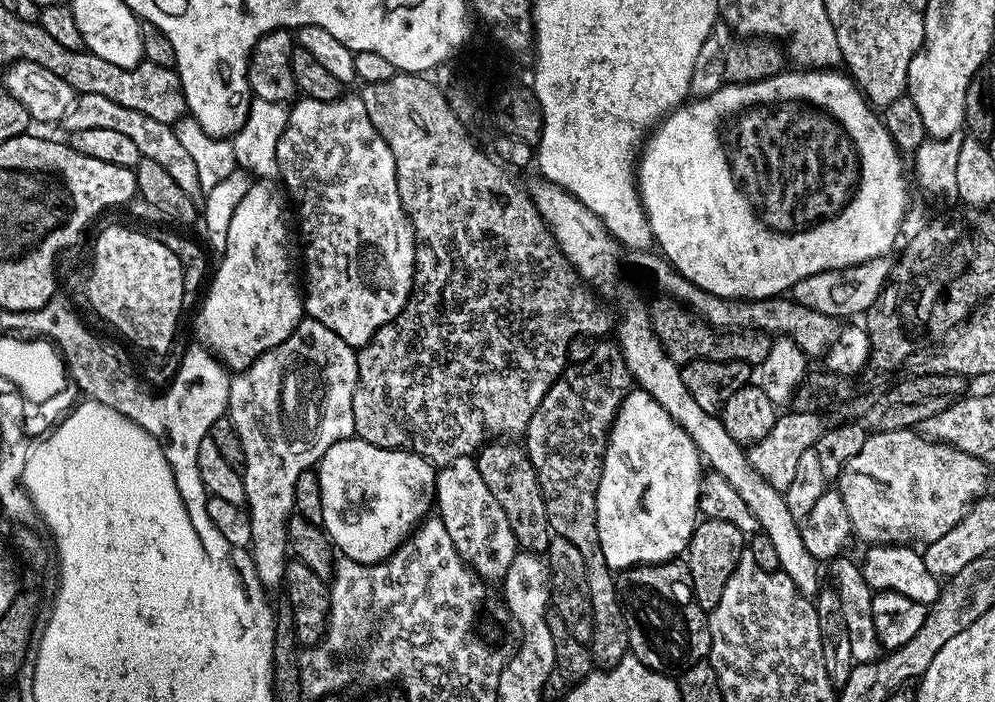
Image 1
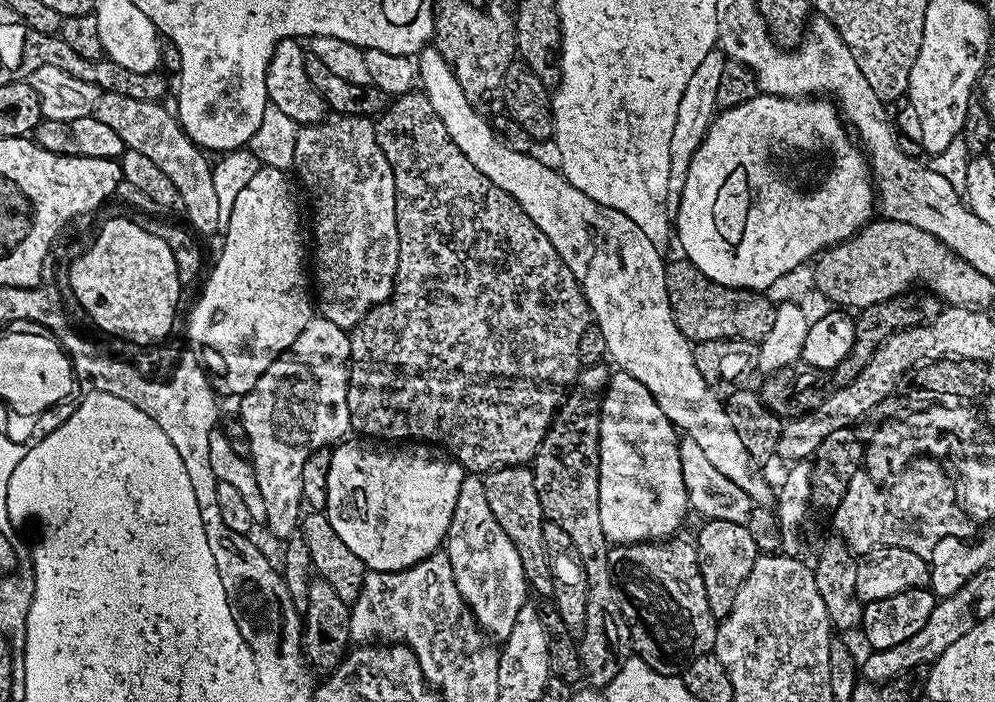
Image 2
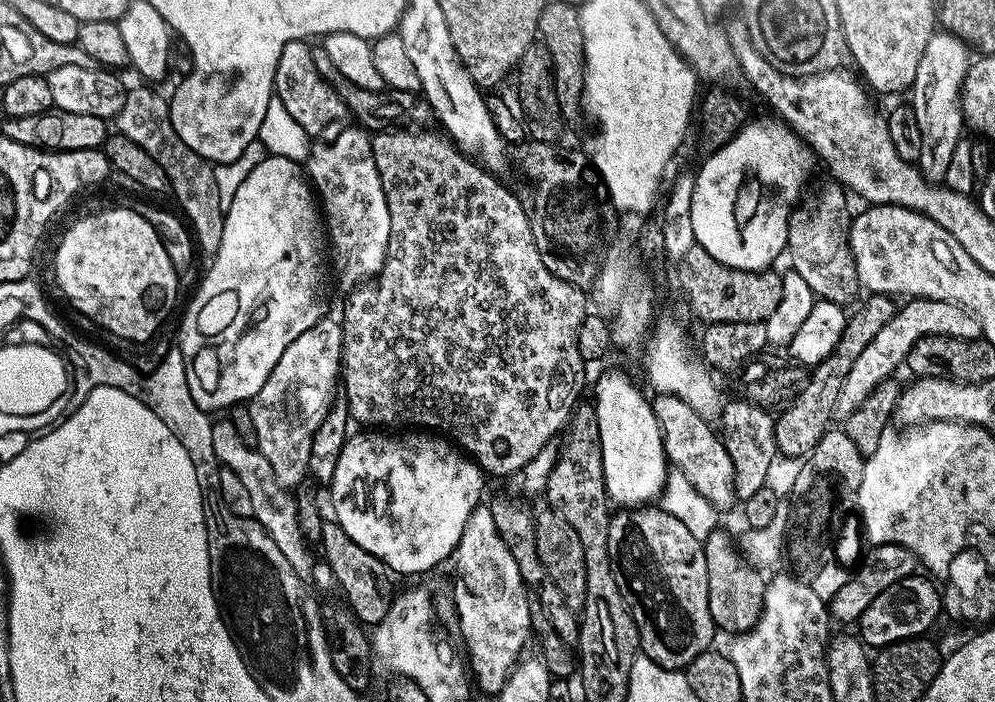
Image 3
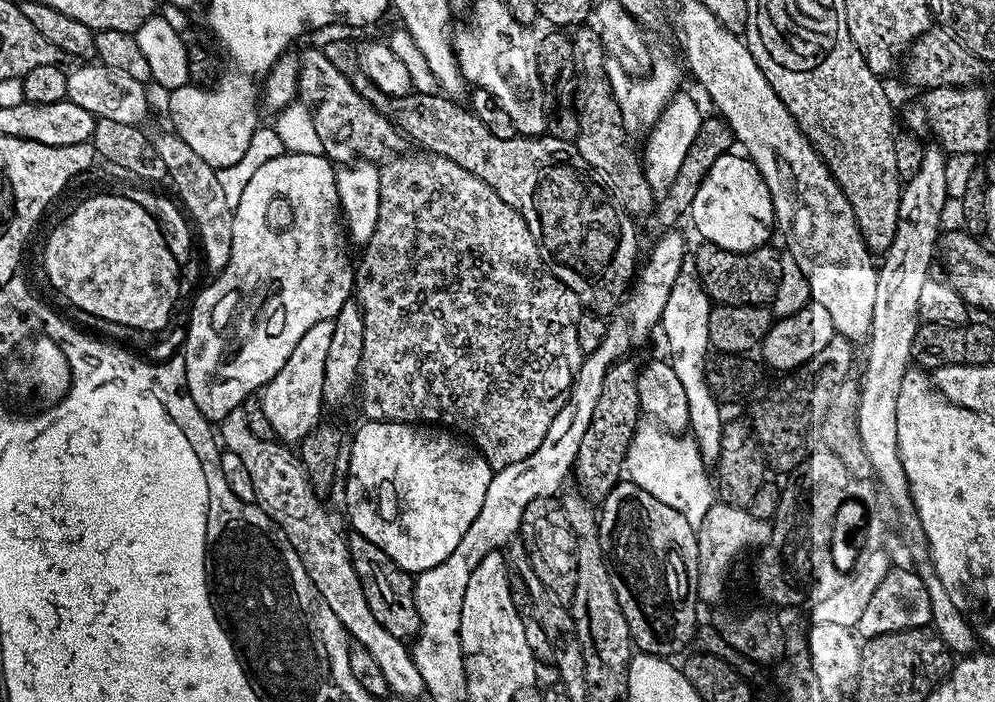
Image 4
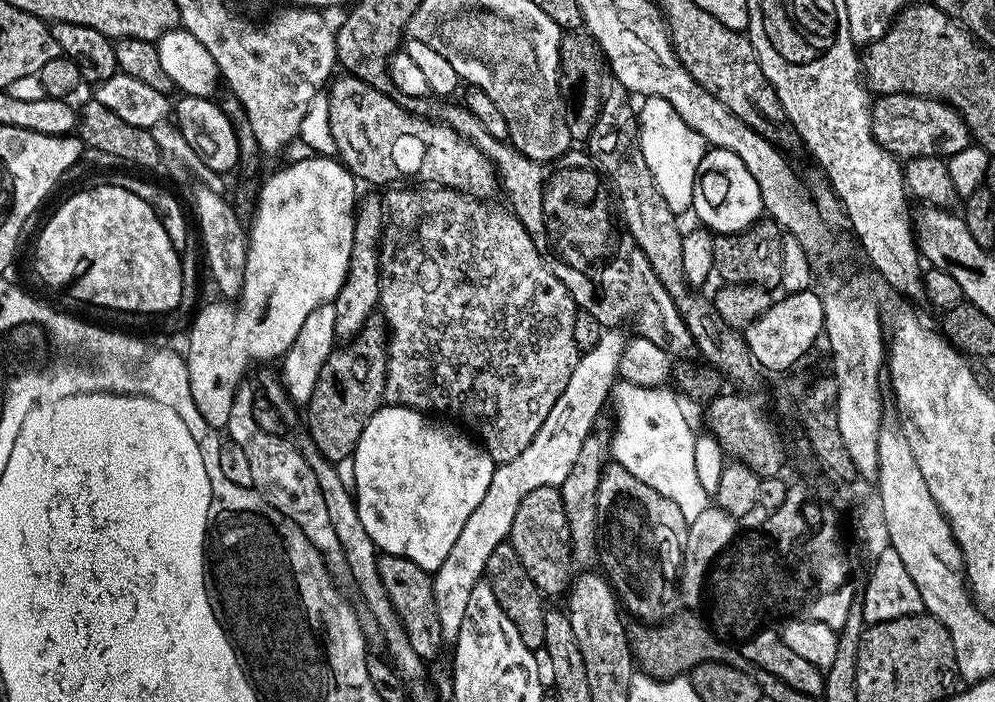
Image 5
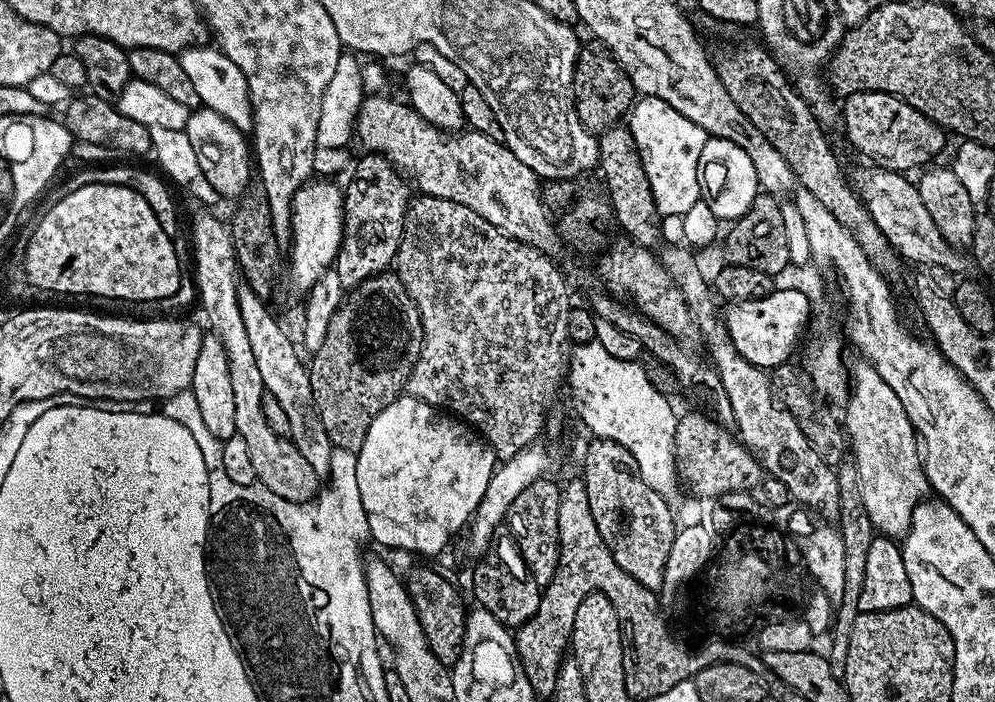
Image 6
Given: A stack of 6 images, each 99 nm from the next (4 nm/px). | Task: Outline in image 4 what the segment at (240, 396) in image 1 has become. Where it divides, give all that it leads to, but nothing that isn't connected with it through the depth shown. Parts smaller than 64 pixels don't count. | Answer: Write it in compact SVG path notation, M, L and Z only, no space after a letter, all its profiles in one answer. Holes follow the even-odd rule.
M320 320L310 326L310 330L302 334L298 346L294 346L294 354L286 358L286 366L282 366L282 370L278 370L262 389L260 401L266 422L272 428L273 437L285 445L299 445L321 423L320 412L324 408L322 382L326 374L326 353L333 335L334 326L330 320Z

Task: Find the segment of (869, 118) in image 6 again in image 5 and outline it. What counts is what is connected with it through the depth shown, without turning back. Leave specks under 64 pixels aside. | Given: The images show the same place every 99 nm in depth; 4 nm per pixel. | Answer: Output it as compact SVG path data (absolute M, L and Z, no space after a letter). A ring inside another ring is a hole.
M901 92L880 96L873 103L872 133L888 153L904 162L919 156L947 158L970 145L966 122L949 104Z

